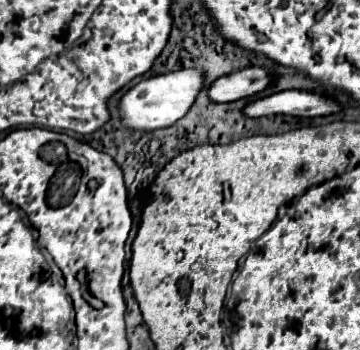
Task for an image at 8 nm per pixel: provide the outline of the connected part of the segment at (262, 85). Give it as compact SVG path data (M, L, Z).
M244 68L218 78L208 88L208 96L214 102L234 102L266 90L272 84L272 80L274 76L264 68Z

